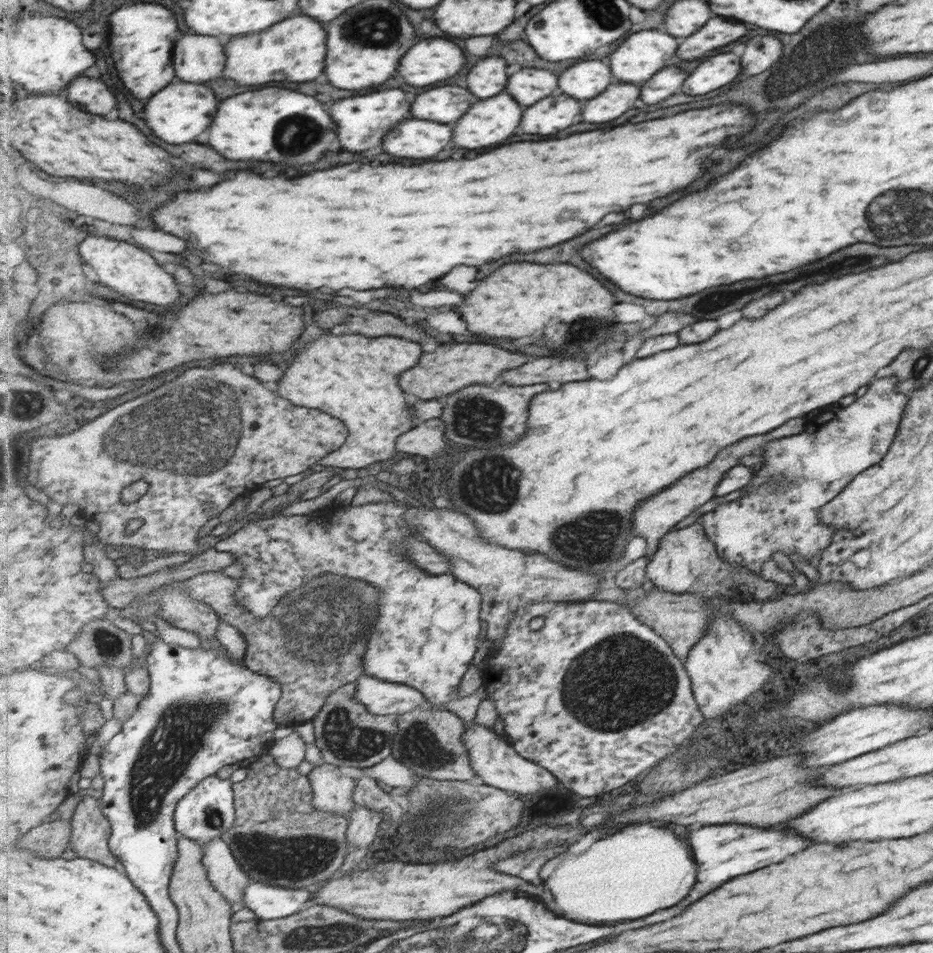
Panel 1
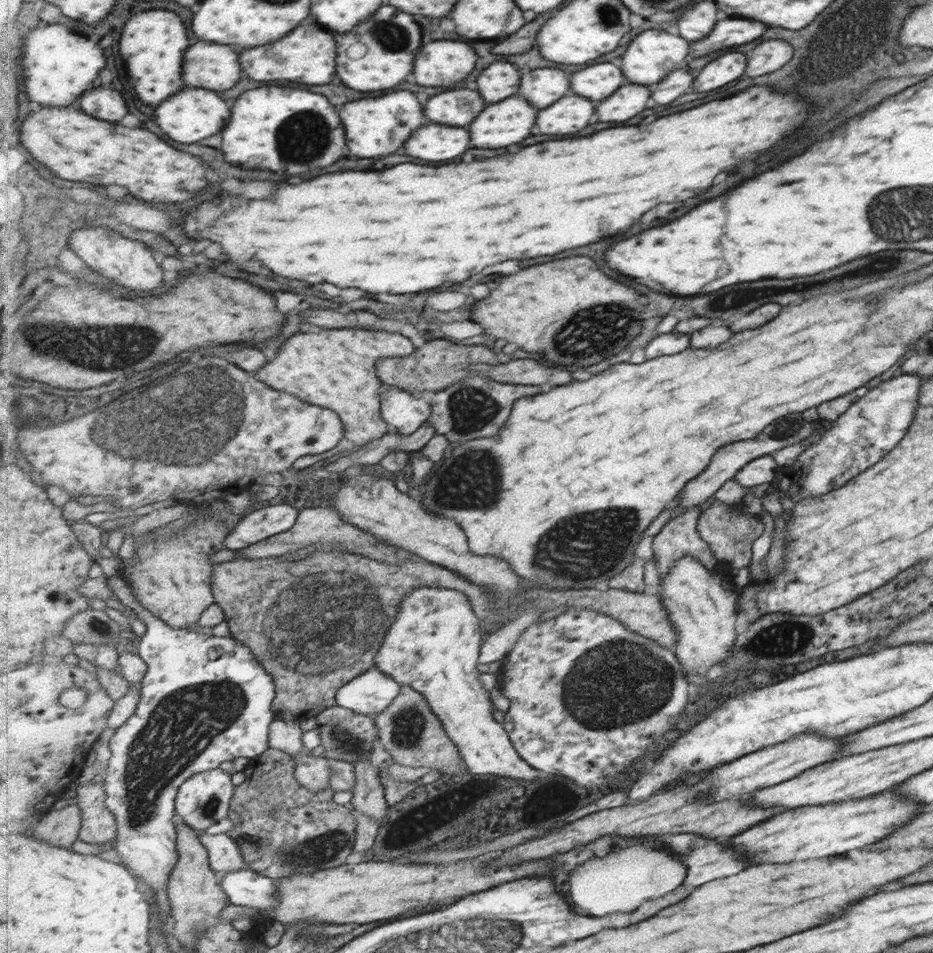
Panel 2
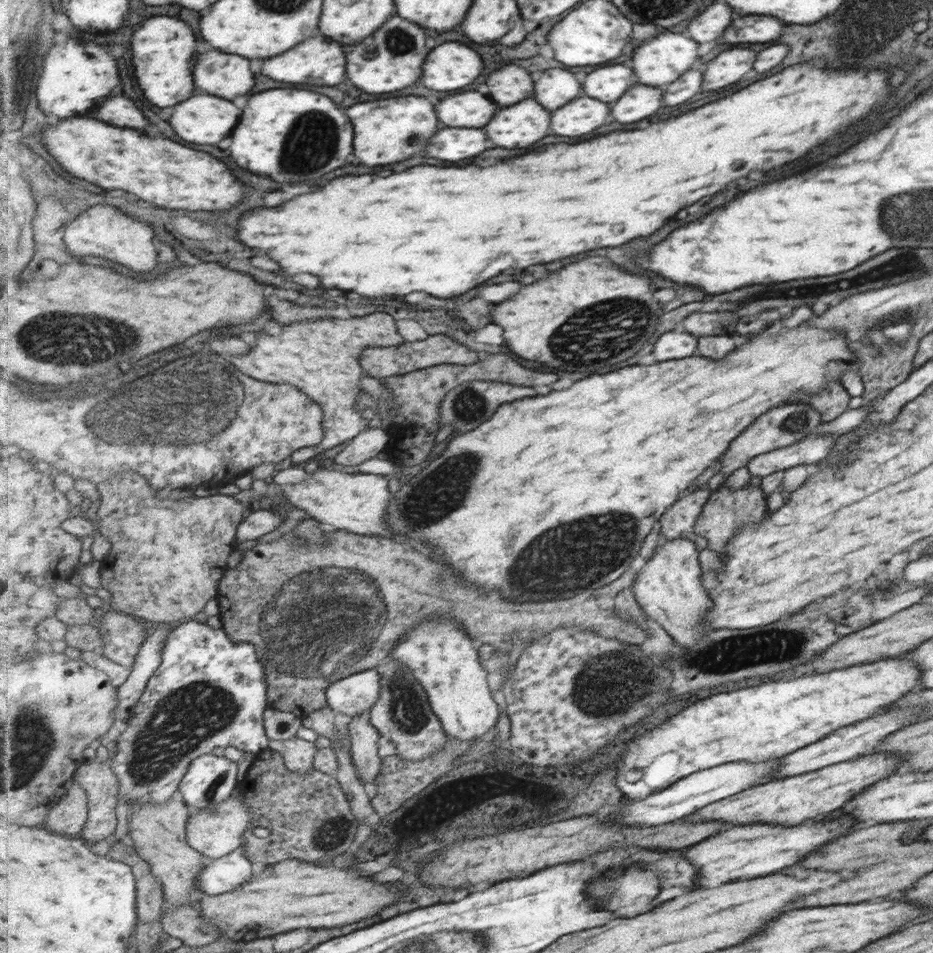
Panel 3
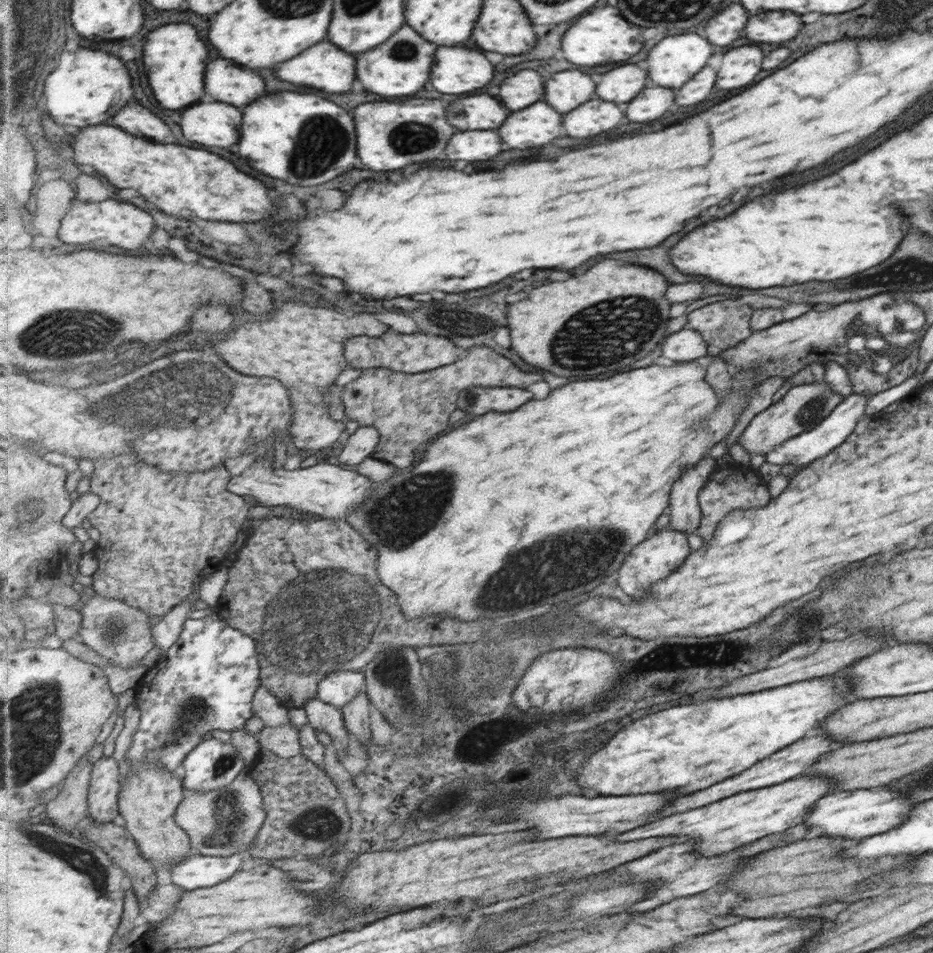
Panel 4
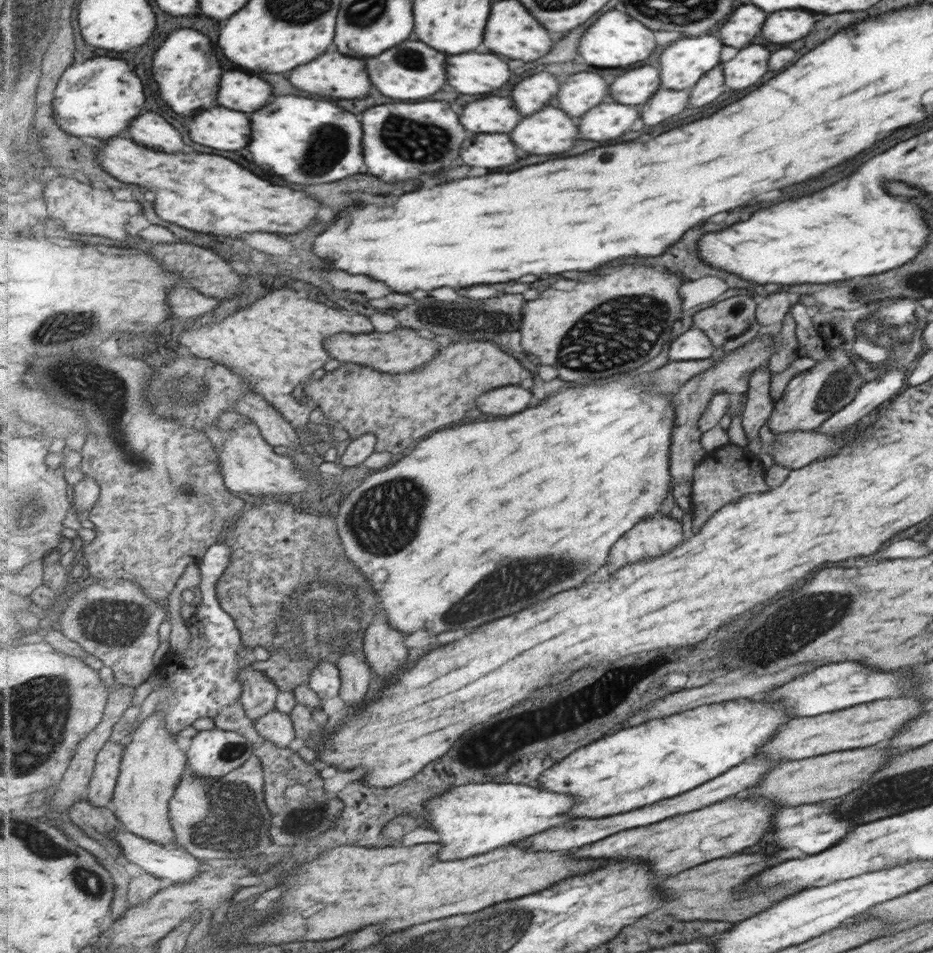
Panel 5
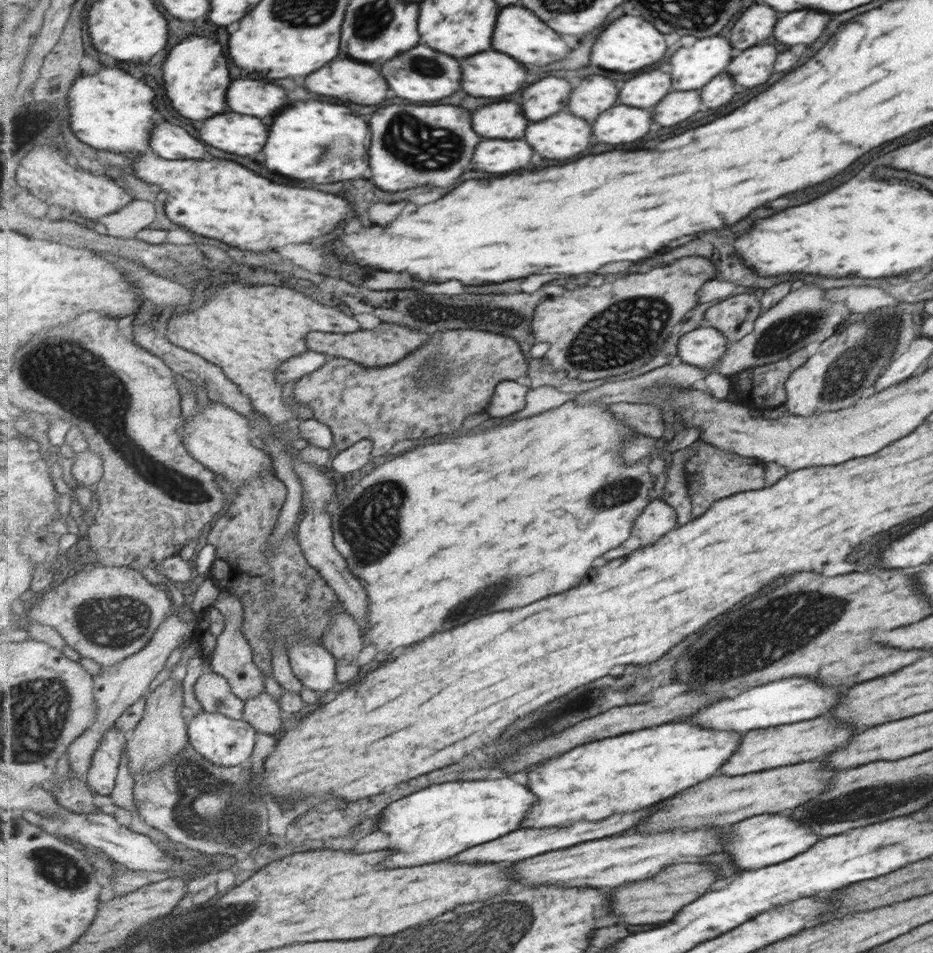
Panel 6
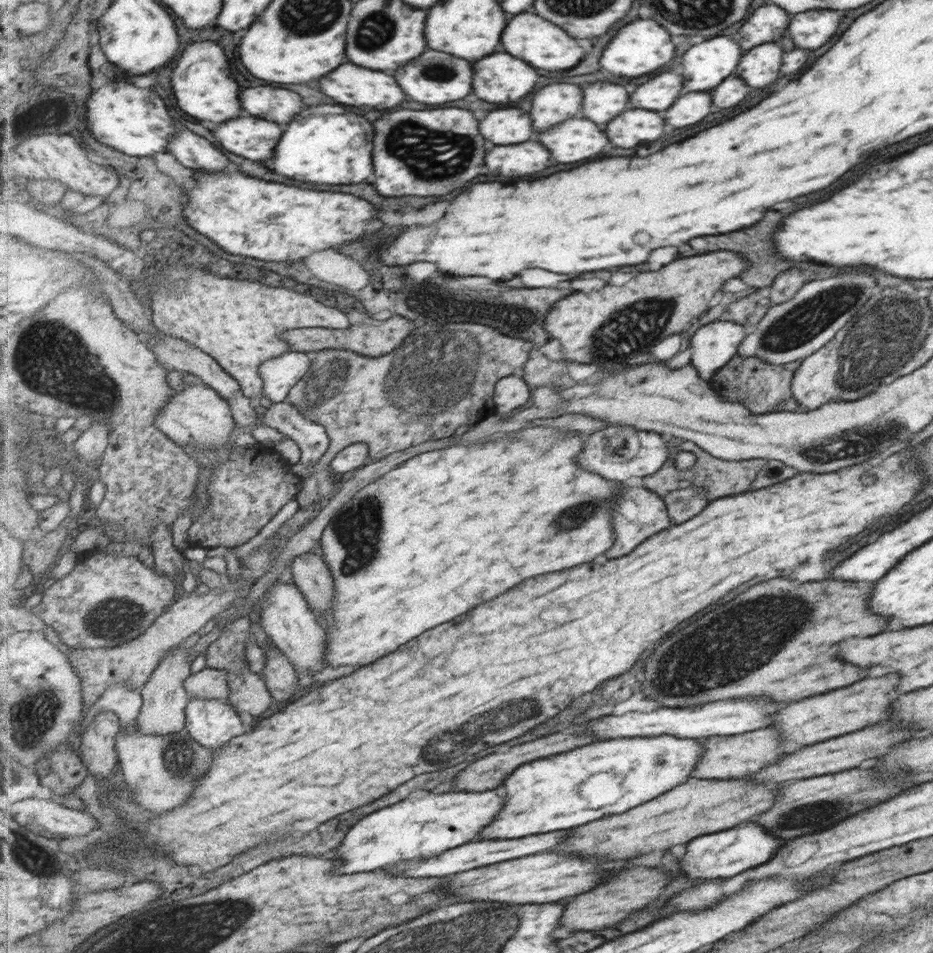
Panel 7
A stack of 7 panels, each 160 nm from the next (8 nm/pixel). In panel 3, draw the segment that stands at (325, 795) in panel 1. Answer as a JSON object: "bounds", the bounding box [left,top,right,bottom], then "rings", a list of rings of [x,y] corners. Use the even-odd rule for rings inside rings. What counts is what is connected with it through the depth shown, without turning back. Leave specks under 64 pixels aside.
{"bounds":[270,736,318,773],"rings":[[[298,736],[282,741],[270,739],[270,749],[280,752],[286,759],[286,766],[298,773],[309,773],[314,768],[314,758],[318,753],[313,742]]]}

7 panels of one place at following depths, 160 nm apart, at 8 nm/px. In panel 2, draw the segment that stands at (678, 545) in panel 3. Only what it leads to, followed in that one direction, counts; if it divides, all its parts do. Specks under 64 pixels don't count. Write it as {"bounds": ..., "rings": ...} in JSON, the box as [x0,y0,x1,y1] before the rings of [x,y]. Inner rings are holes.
{"bounds":[661,556,735,676],"rings":[[[682,556],[661,578],[661,599],[667,609],[668,622],[676,632],[675,654],[687,674],[705,676],[709,666],[727,658],[735,646],[735,594],[719,586],[719,582],[693,557]]]}

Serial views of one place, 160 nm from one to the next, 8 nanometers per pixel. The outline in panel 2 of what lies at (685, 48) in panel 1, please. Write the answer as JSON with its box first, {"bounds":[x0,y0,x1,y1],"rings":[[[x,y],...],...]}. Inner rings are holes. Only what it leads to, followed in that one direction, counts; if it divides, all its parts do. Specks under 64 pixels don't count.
{"bounds":[691,18,765,56],"rings":[[[727,18],[715,24],[715,30],[707,34],[701,42],[691,42],[691,56],[703,56],[719,48],[747,44],[759,38],[765,32],[765,26],[755,20],[741,20],[741,18]]]}

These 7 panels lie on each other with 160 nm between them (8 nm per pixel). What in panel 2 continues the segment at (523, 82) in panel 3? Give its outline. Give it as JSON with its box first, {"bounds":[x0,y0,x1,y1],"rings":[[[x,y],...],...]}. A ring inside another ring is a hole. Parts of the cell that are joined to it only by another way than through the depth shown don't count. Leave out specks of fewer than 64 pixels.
{"bounds":[477,62,521,102],"rings":[[[495,62],[479,76],[477,84],[487,102],[501,102],[519,92],[521,72],[511,62]]]}

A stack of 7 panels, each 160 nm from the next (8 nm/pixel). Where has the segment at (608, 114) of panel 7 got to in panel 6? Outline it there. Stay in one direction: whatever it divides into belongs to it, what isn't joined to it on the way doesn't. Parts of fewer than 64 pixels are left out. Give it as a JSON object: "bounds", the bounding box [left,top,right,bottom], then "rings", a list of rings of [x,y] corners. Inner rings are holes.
{"bounds":[569,76,619,120],"rings":[[[589,76],[573,90],[569,110],[587,120],[597,120],[619,100],[619,88],[605,76]]]}

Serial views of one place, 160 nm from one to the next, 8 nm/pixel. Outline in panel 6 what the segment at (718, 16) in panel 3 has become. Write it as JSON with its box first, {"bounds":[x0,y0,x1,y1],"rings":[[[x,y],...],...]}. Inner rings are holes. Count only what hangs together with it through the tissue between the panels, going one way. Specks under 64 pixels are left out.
{"bounds":[727,4,777,50],"rings":[[[761,4],[749,6],[731,26],[727,40],[731,42],[731,46],[739,50],[755,46],[757,42],[771,36],[775,20],[777,20],[777,12],[771,10],[769,6],[761,6]]]}

